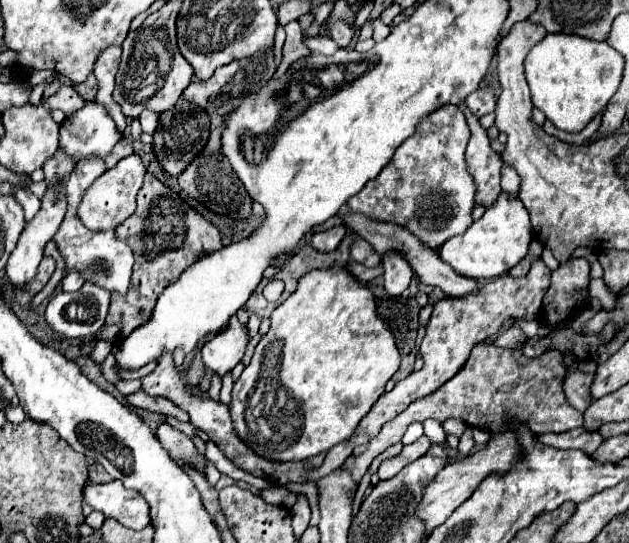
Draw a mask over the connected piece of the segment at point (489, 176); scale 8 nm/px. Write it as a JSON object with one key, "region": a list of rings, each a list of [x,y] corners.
{"region":[[[467,115],[467,123],[471,129],[471,139],[465,151],[465,161],[467,161],[467,171],[471,173],[477,185],[475,203],[491,207],[501,195],[499,183],[501,183],[503,159],[497,151],[491,149],[487,131],[481,129],[479,119],[475,115]]]}

